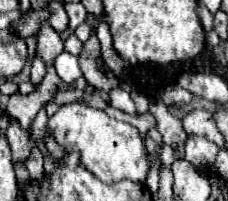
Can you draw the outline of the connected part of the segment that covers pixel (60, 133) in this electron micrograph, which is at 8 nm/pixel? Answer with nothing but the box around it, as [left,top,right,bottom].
[48,103,150,183]

